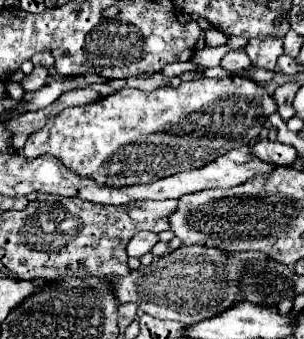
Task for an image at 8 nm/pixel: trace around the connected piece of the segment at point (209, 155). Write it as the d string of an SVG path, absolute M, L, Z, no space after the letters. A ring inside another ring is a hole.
M239 76L223 80L201 78L155 92L123 88L99 102L65 108L61 114L49 118L41 130L27 138L23 156L27 160L43 154L55 156L67 170L81 178L91 178L101 186L125 188L151 184L159 178L203 168L225 152L255 142L265 120L275 112L277 102L273 96L263 86ZM215 130L219 130L219 148L211 146L217 140Z

